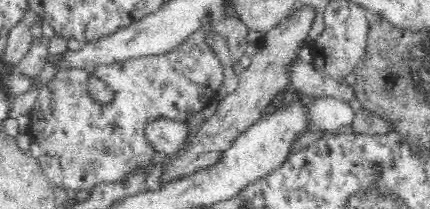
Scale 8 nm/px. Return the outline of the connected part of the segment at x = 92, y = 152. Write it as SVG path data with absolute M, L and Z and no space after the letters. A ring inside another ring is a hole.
M238 17L223 22L202 27L190 34L177 48L160 55L140 56L128 58L116 64L98 65L92 71L86 69L65 69L56 72L56 117L48 117L46 121L34 119L29 113L30 128L26 132L29 142L29 155L40 161L42 169L52 181L53 185L65 190L90 191L95 183L116 182L125 178L128 172L136 168L143 168L154 157L155 149L148 142L145 135L145 126L152 120L164 118L165 120L185 123L193 115L208 106L216 99L216 92L222 86L223 76L220 56L212 51L212 44L208 44L205 37L208 34L220 34L232 55L234 62L244 55L247 47L246 36L249 28ZM95 75L106 81L114 89L115 99L109 105L101 105L88 96L88 81Z

